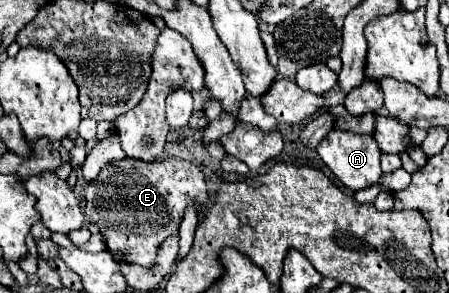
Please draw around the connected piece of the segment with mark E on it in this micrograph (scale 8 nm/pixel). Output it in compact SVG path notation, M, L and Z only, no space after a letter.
M121 158L99 172L87 186L85 200L85 216L101 228L113 258L141 266L153 266L161 242L179 234L179 222L189 206L205 208L209 204L201 170L181 158L163 158L151 164Z

